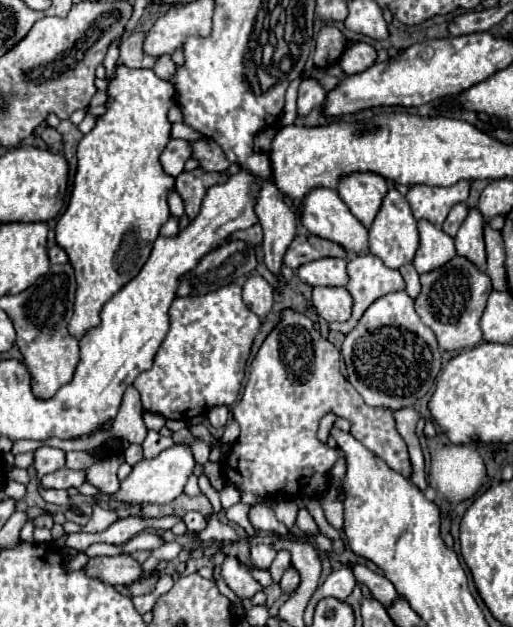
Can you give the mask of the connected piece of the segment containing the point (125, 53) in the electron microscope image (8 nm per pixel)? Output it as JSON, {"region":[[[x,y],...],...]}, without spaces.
{"region":[[[135,31],[121,41],[119,63],[125,63],[127,67],[155,67],[159,57],[145,55],[145,51],[143,51],[145,35],[147,35],[145,31]]]}

